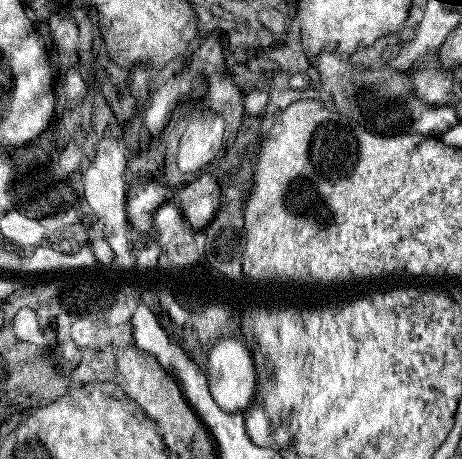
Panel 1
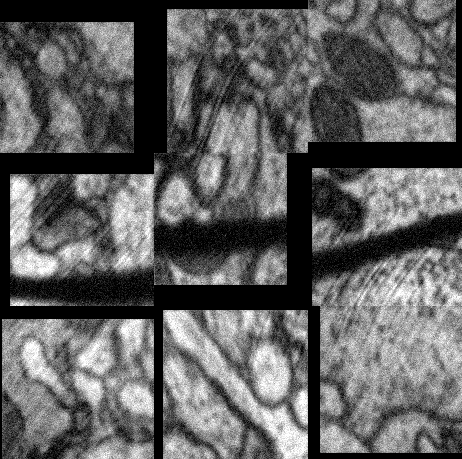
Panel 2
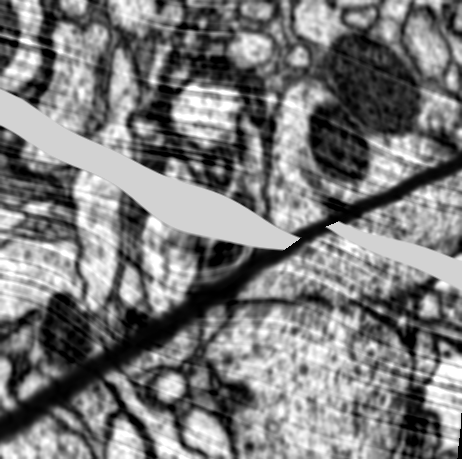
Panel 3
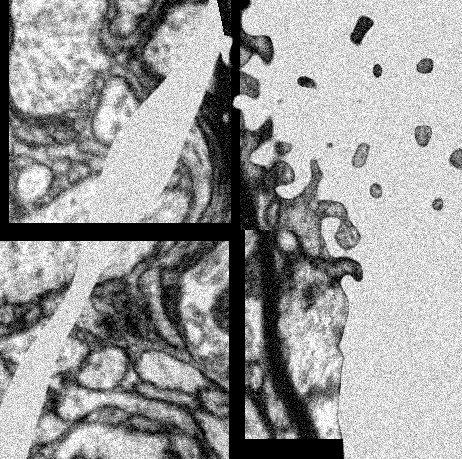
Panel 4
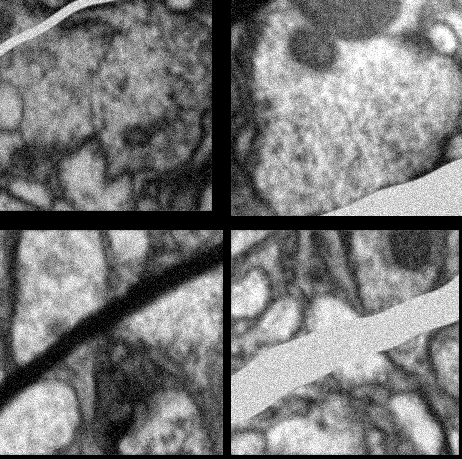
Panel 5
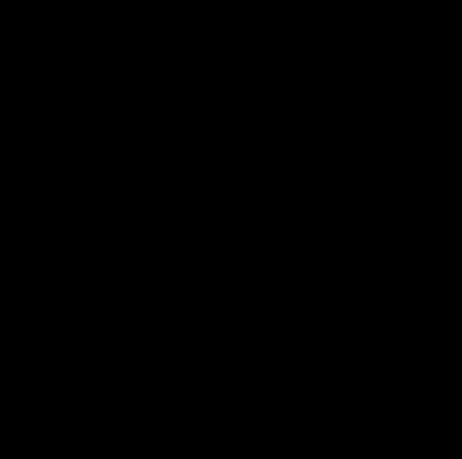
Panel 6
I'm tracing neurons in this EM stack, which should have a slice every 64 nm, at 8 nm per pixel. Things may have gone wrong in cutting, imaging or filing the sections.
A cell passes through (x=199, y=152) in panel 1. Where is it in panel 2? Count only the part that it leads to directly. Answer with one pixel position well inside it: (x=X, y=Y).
(x=234, y=143)

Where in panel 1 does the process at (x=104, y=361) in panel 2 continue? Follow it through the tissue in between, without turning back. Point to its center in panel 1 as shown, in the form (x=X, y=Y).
(x=92, y=334)

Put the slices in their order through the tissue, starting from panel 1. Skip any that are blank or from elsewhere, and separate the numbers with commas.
1, 2, 3, 4, 5

